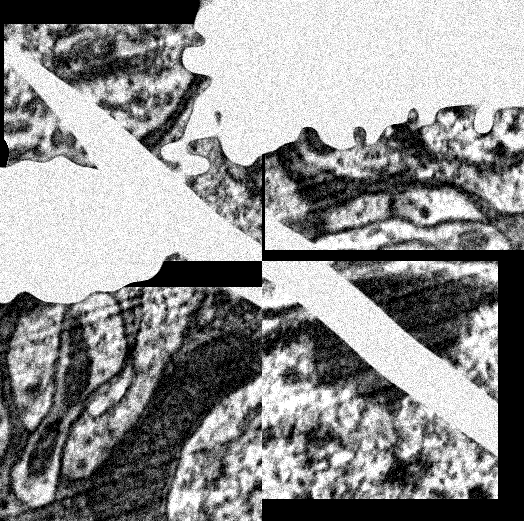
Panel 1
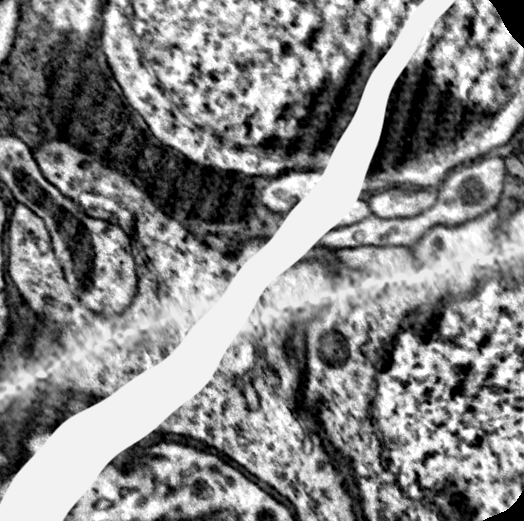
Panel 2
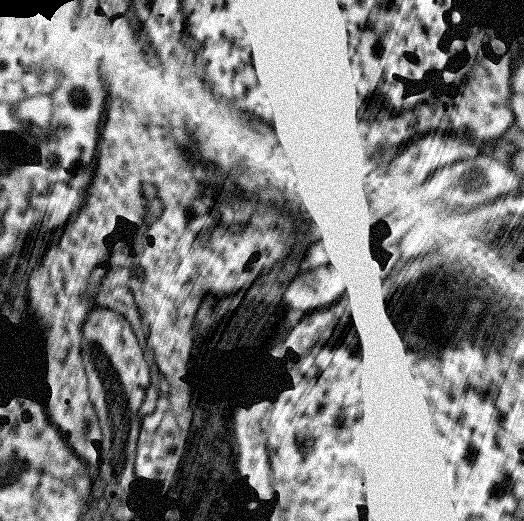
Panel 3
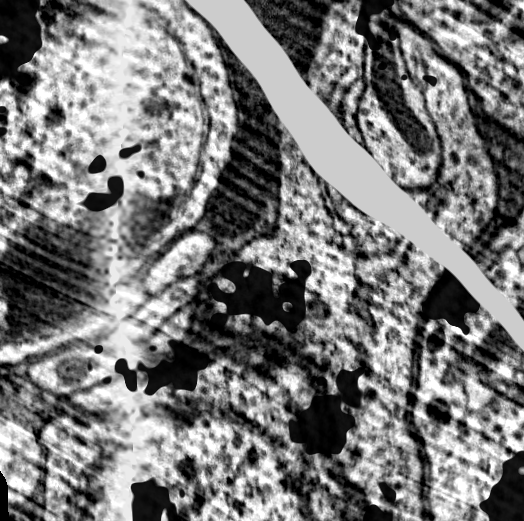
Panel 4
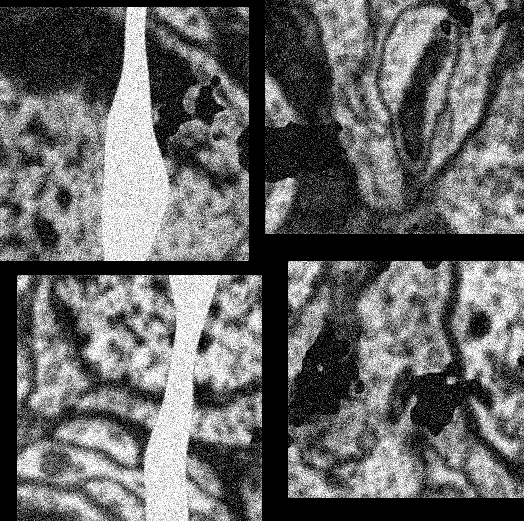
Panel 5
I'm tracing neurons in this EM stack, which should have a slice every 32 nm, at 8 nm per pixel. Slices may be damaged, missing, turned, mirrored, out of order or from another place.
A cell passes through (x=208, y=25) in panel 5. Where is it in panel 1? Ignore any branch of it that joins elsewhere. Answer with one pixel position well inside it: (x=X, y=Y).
(x=267, y=297)

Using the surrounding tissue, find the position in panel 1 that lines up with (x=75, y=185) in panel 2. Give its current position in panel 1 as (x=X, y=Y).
(x=89, y=430)

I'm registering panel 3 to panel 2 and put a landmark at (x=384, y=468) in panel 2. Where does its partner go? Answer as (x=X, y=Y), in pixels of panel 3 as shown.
(x=180, y=35)

